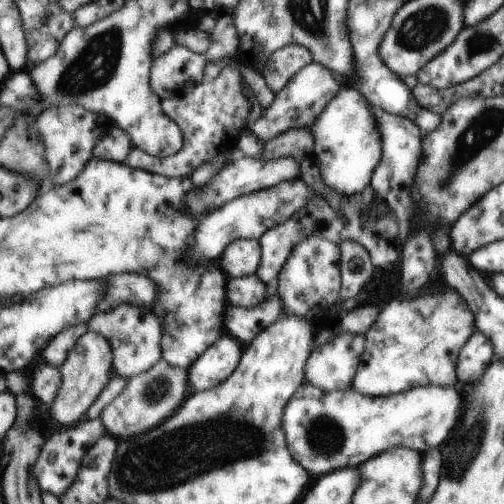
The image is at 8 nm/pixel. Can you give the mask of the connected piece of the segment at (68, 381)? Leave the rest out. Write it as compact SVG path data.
M86 331L78 338L65 363L59 367L62 386L58 390L58 396L50 404L50 421L52 423L65 428L79 422L84 417L113 376L112 358L114 358L112 348L110 348L108 340L102 334Z

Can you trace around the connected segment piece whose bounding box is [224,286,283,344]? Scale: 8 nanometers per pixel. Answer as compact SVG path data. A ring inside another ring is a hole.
M267 286L266 292L268 292L268 298L256 308L226 306L224 326L226 326L228 336L234 336L242 344L250 344L254 336L258 336L266 326L270 326L272 322L280 318L283 310L277 287Z

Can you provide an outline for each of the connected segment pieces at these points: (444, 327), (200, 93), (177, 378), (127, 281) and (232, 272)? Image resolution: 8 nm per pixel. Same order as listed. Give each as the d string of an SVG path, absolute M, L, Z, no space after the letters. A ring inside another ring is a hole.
M452 290L438 296L418 296L414 300L408 298L394 298L386 302L365 334L364 361L358 367L354 376L354 386L351 388L364 396L390 396L396 392L406 392L416 386L454 386L458 387L456 380L458 350L474 332L474 316L466 308L464 300Z
M232 62L231 66L222 68L218 77L212 80L212 82L200 83L181 97L161 100L161 106L166 116L174 120L184 133L185 143L180 148L180 152L166 158L154 158L154 156L150 156L150 154L140 150L138 147L132 148L130 154L128 154L128 158L126 158L126 162L130 162L130 168L142 169L168 178L191 177L192 172L200 164L210 162L218 154L236 150L238 140L240 140L240 132L244 132L249 128L248 114L252 106L252 99L246 97L246 94L244 94L244 83L245 81L242 79L238 66Z
M164 359L150 371L142 372L128 379L124 390L100 413L99 419L104 423L108 434L122 440L138 437L140 434L160 427L182 404L186 394L186 369L178 368Z
M126 274L126 276L112 276L110 284L106 284L106 290L112 294L102 294L100 300L100 310L108 312L110 308L114 310L116 306L120 306L120 302L128 302L134 306L142 306L148 308L154 304L154 300L158 298L158 286L154 282L150 282L148 278L138 278L136 274ZM108 296L108 302L104 302L104 298Z
M238 239L230 243L220 257L226 276L252 277L260 266L259 239Z

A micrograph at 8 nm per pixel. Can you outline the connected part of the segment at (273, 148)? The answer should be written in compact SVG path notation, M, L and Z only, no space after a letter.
M292 128L282 135L278 135L271 143L266 145L262 158L274 160L276 158L294 158L302 161L308 157L314 148L312 130L306 128Z

